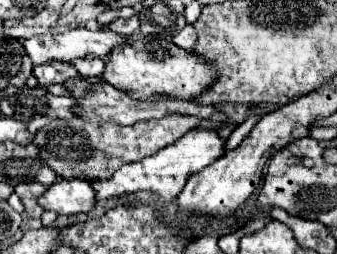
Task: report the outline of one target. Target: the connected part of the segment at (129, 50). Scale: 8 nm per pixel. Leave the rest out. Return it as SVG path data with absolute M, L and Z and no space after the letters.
M134 35L130 43L114 47L106 59L102 79L112 87L128 93L138 101L154 101L156 95L172 99L194 99L198 91L208 89L216 81L216 67L190 51L184 51L172 43L168 35Z

